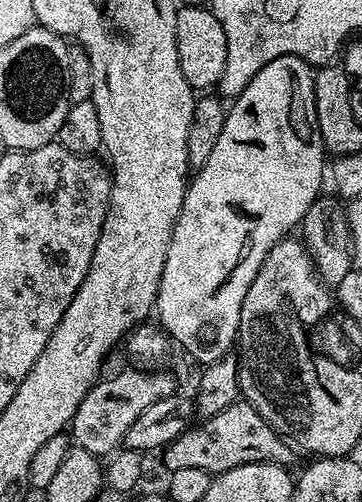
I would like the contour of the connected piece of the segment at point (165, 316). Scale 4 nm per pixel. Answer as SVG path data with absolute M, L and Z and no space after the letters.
M277 57L272 59L272 63L260 67L260 71L252 75L252 79L246 84L242 94L233 98L232 104L227 108L224 131L220 131L220 139L216 139L216 147L212 147L212 155L208 155L208 163L204 163L201 169L189 178L182 210L172 231L172 243L168 247L164 275L160 279L156 317L159 317L157 320L171 342L175 346L183 345L196 360L202 361L203 366L222 359L235 348L240 323L240 307L244 303L244 295L248 295L248 287L252 287L252 279L256 279L256 271L260 271L268 251L272 251L272 247L276 247L278 241L289 238L293 234L290 233L293 229L295 232L301 226L308 207L323 192L322 177L324 181L324 174L328 169L328 154L323 146L320 127L316 119L314 79L315 74L311 66L301 61L299 57Z

